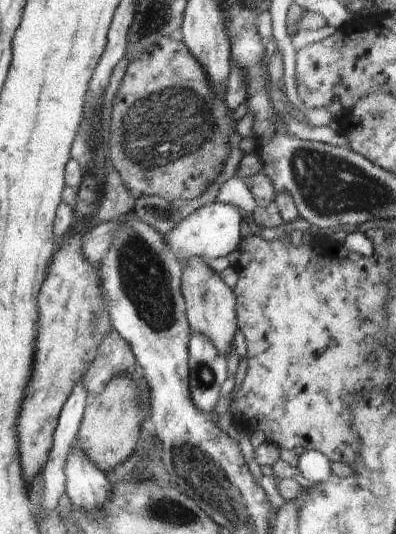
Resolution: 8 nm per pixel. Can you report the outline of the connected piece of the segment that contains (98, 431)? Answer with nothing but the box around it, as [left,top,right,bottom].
[75,376,149,474]

